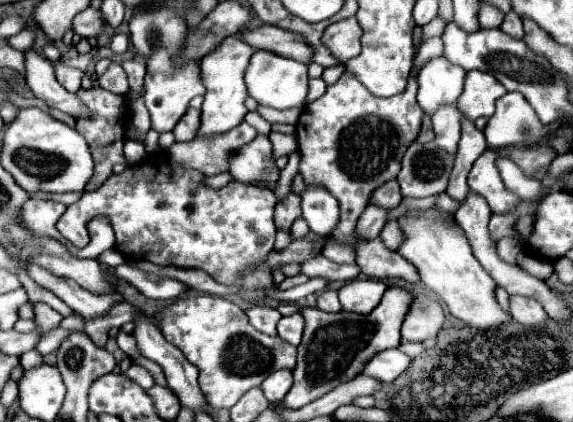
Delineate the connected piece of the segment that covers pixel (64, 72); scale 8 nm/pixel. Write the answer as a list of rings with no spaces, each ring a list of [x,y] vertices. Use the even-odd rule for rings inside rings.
[[[59,65],[55,67],[55,77],[57,81],[71,93],[77,93],[81,89],[81,79],[83,79],[83,71],[75,69],[75,67],[67,67],[67,65]]]

